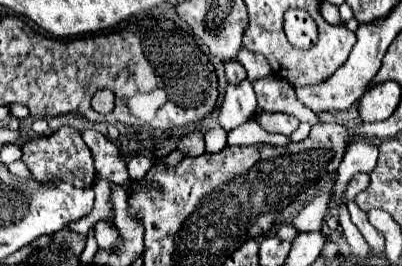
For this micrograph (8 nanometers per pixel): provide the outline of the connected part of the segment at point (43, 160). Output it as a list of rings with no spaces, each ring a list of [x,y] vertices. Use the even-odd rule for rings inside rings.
[[[62,127],[50,137],[38,137],[22,145],[24,163],[32,171],[34,179],[40,183],[62,183],[70,181],[76,187],[92,187],[94,185],[94,163],[92,153],[88,151],[82,135],[72,127]]]

